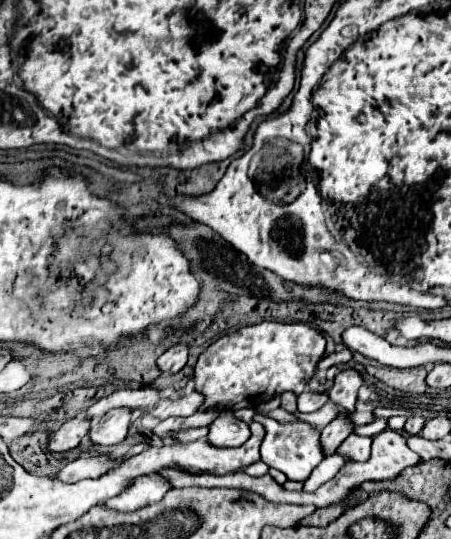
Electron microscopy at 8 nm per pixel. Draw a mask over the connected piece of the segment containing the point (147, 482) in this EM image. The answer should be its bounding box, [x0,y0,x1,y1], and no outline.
[107,474,171,512]

